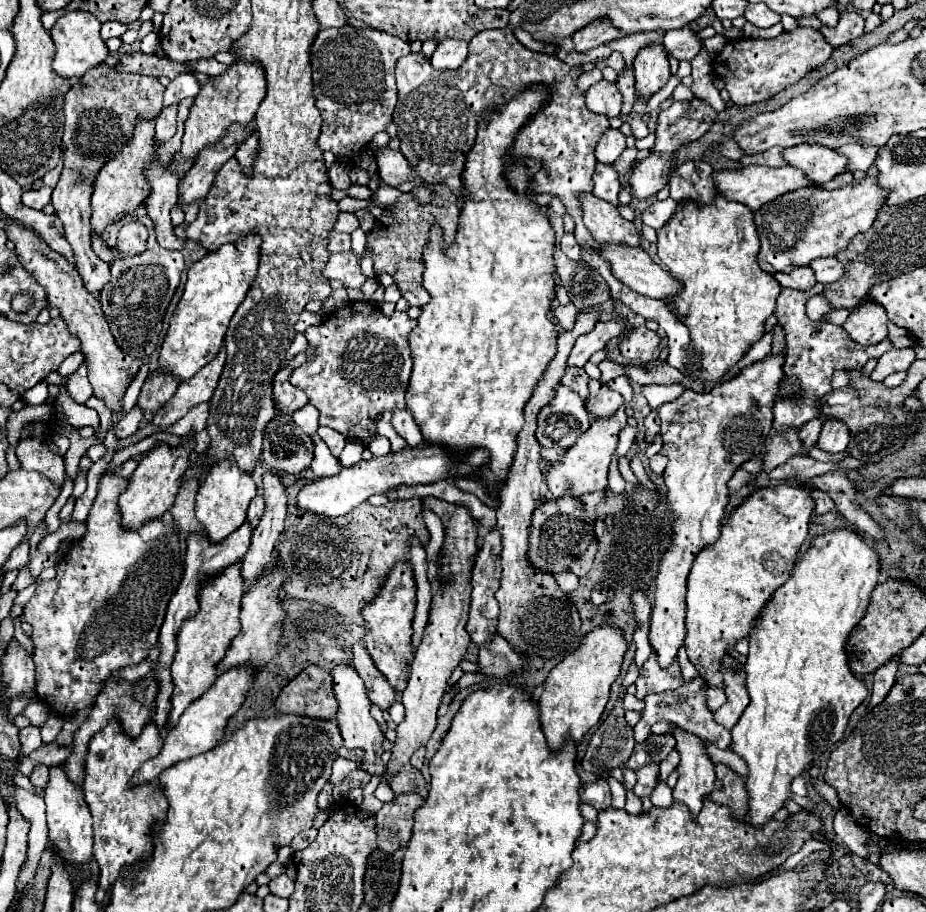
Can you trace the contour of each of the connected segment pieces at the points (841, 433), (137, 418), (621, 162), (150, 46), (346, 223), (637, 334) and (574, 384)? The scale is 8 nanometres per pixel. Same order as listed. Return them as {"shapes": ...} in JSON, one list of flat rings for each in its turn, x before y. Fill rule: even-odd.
{"shapes":[[[825,420,817,446,827,452,843,452,849,444,849,428,841,420]],[[135,406,135,408,119,422,119,426,117,426,117,436,119,436,119,438,131,436,131,434,139,428,139,422,141,422,141,420,151,420,151,416,153,416,153,414,145,414,145,412,141,412,141,408]],[[627,148,627,150,619,156,617,164,613,164,613,168,619,172,619,181,621,182,622,188,625,187,625,172,627,172,633,164,635,156,637,156,637,148]],[[155,32,147,34,143,40,141,40,141,52,143,54,155,54,155,48,159,44,159,36]],[[339,214,339,216,337,216,337,222,335,222,333,228,339,230,341,226,343,226,343,232,349,232,349,234,351,234,355,228,359,228,359,220,357,220,355,216,347,216,347,214,341,216,341,214]],[[639,326,639,328,633,328,629,334,625,334,625,338,619,344,619,350,629,360,649,362,659,356,659,340,661,338,657,336,657,332,651,332,645,326]],[[567,368,561,384,565,384,567,388,571,388,573,392,577,392,583,400,589,396,589,376,583,368]]]}

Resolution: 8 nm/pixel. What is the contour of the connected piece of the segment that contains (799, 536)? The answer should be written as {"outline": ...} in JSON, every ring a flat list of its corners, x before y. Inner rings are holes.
{"outline":[[781,482,759,488,755,494,759,500,745,500,737,506,723,524,719,540,697,554,687,580,685,648,709,686,721,686,719,664,723,654,739,638,749,636,763,604,789,578,815,508,813,490,805,484]]}

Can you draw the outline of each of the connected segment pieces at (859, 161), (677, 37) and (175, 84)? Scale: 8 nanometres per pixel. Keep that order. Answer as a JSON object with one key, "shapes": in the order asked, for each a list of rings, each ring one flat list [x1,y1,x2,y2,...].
{"shapes":[[[845,144,845,146,837,148,837,154,847,158,849,172,855,172,855,170,867,172,873,166,873,160,877,156,877,148,875,146,861,146,861,144]],[[685,26,681,30,666,31,663,44,679,61,690,61,701,50,702,41,695,38,695,32,689,26]],[[181,74,181,76,173,78,169,82,169,86,165,88,165,106,181,102,187,96,195,96,199,90,201,90,201,86,193,74]]]}

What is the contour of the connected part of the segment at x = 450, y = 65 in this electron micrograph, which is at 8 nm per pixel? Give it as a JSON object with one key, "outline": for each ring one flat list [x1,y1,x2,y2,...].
{"outline":[[443,40,437,44,431,64,437,70,457,70,467,60,467,42,463,40]]}

